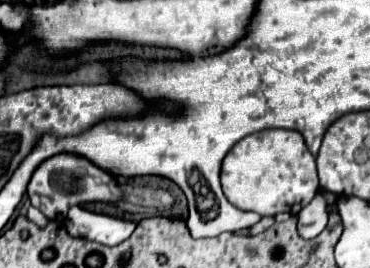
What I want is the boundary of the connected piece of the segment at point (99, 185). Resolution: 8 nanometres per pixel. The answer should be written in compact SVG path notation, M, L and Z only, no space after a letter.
M65 153L45 159L31 175L27 185L27 195L33 207L37 207L47 219L63 219L71 205L81 205L87 201L119 201L123 193L117 187L117 179L93 165L87 159L71 157Z

